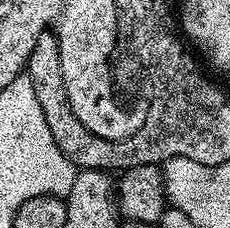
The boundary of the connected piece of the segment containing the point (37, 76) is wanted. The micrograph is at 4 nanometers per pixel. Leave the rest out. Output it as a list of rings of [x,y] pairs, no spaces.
[[[44,30],[39,34],[39,39],[35,42],[35,48],[32,49],[31,56],[26,62],[25,73],[31,80],[32,90],[35,92],[36,102],[43,109],[44,119],[47,120],[47,126],[51,130],[55,142],[61,151],[73,161],[76,167],[87,170],[103,170],[113,172],[113,142],[105,140],[102,137],[88,133],[80,124],[73,109],[70,108],[70,100],[66,96],[65,82],[62,80],[61,60],[57,57],[58,38],[54,31]]]

